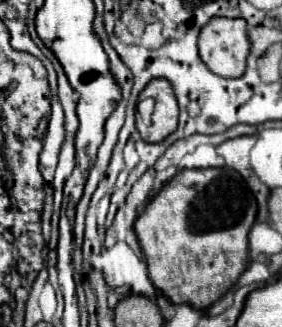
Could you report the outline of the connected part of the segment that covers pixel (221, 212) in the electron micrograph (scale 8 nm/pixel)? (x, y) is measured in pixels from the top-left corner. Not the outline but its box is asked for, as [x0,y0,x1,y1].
[133,168,257,308]

